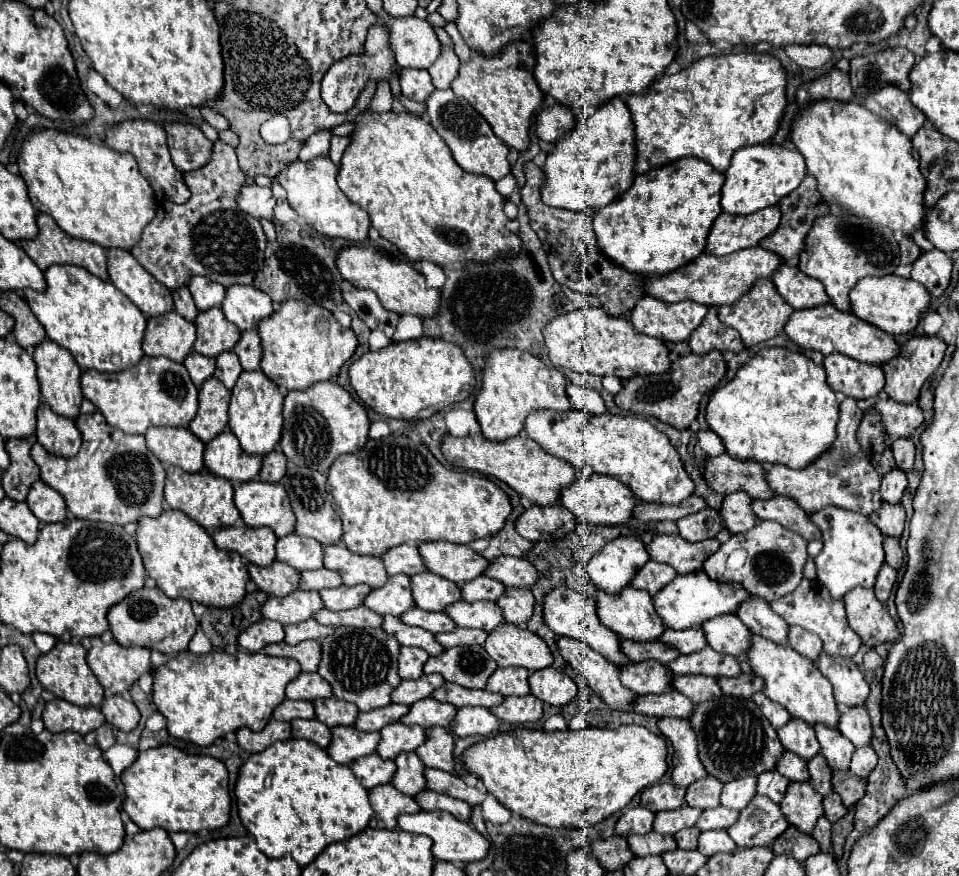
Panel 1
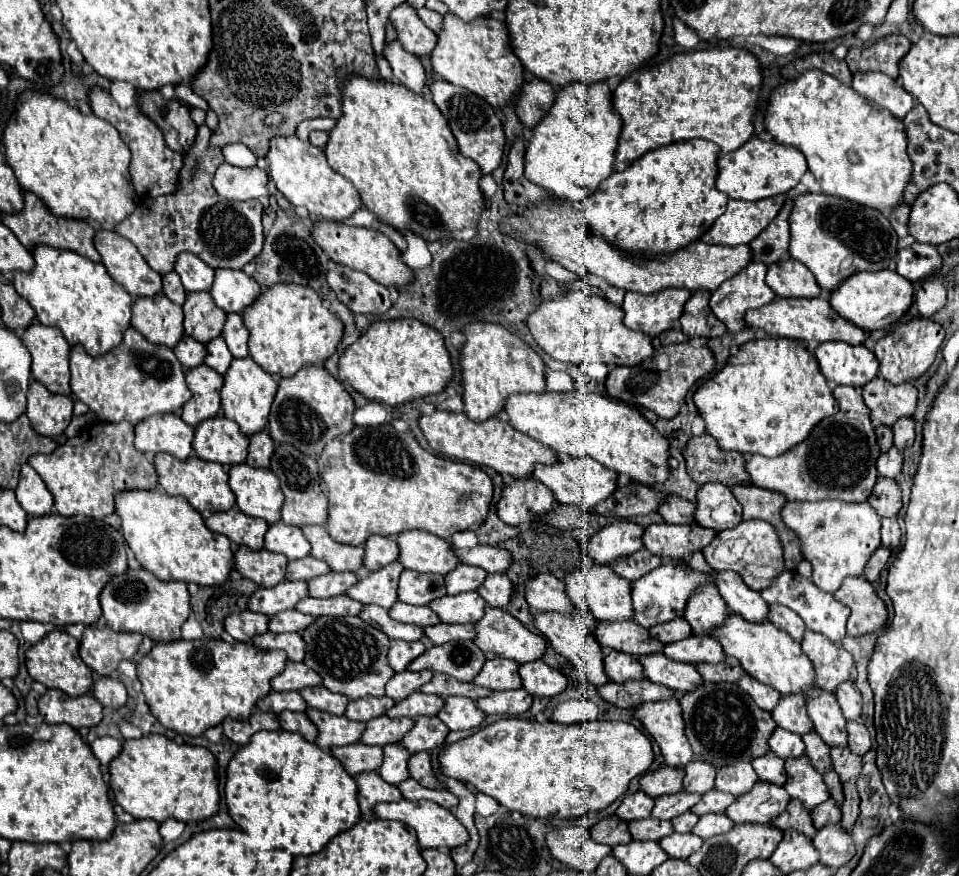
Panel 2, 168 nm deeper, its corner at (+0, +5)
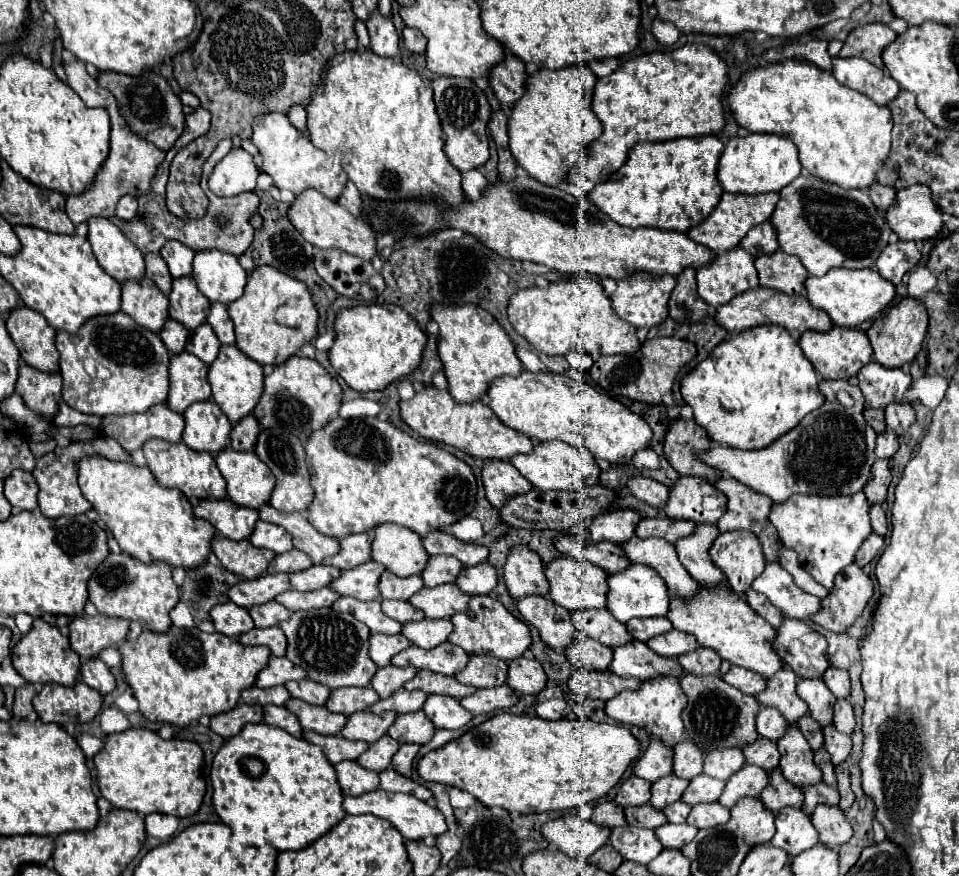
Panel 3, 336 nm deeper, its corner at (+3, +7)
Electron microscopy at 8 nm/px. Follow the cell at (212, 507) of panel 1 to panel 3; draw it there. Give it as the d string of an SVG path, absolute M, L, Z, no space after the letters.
M162 439L146 441L142 451L148 461L148 469L162 487L176 487L188 499L226 499L226 481L210 453L198 453L188 449L184 443L168 443Z

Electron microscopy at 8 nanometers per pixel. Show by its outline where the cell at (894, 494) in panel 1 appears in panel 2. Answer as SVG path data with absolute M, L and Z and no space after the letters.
M891 447L887 453L881 453L881 457L877 459L877 471L883 477L895 479L901 473L901 465L903 465L903 455L895 447Z

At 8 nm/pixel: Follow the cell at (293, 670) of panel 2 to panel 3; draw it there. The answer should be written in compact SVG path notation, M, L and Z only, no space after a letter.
M270 657L268 667L262 669L262 673L258 673L256 685L262 689L268 689L268 687L284 685L288 681L302 681L302 679L306 679L306 673L302 667L294 665L286 657Z

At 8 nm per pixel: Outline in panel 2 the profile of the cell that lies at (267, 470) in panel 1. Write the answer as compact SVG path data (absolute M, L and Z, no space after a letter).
M267 429L255 433L249 437L249 453L245 463L251 467L269 467L269 459L271 459L271 451L273 451L273 441L267 433Z

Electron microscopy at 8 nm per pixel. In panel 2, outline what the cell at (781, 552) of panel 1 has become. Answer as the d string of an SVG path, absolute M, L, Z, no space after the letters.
M759 519L743 521L733 529L717 533L715 539L703 549L703 555L705 555L705 561L715 571L727 569L727 571L739 573L741 579L747 583L747 587L753 591L761 591L763 587L767 587L767 583L771 583L771 579L775 579L775 575L779 575L779 571L785 569L781 543L779 543L775 529Z

